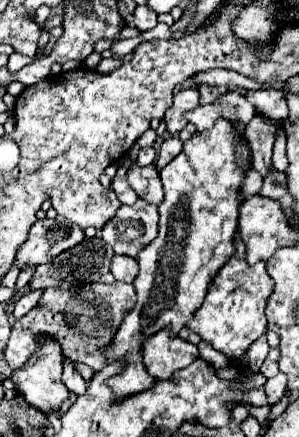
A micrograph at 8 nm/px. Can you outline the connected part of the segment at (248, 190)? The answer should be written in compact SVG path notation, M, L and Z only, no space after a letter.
M248 169L246 175L244 175L244 181L240 185L240 195L242 197L250 197L250 195L256 195L262 187L262 177L254 171L254 169Z

